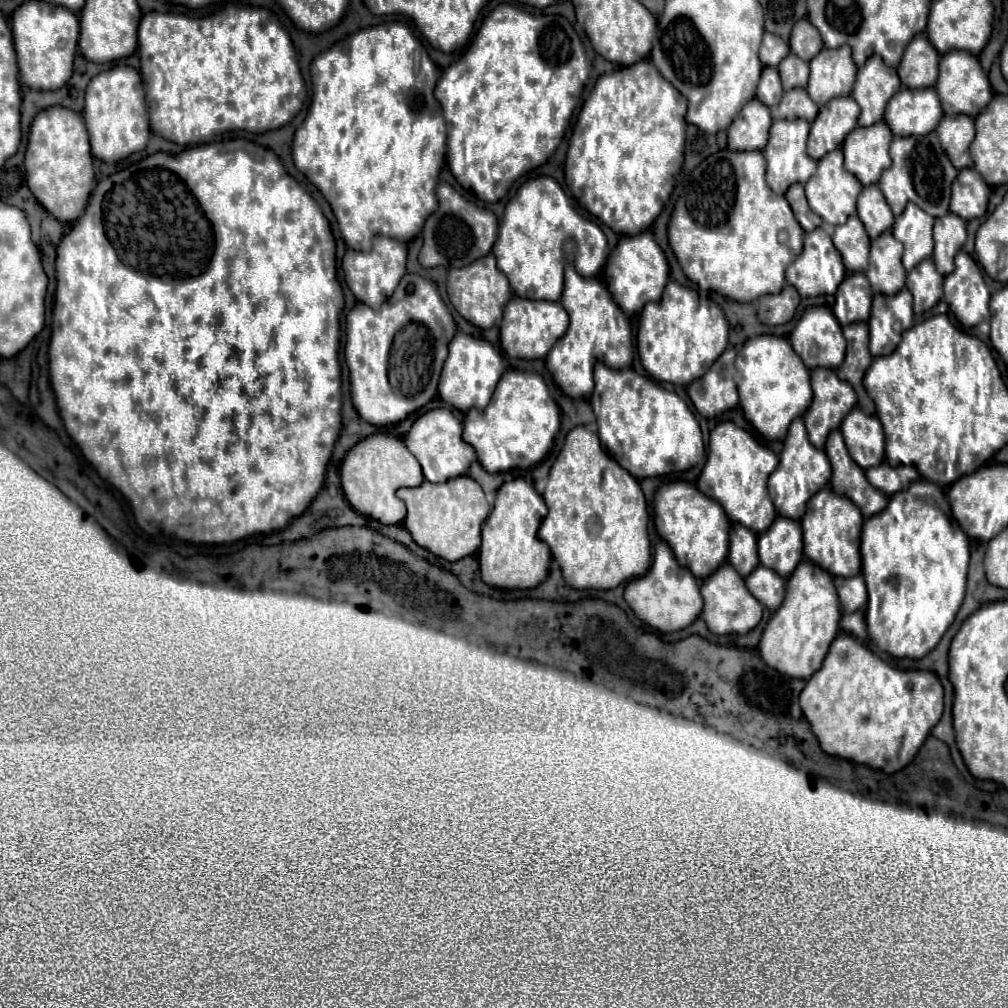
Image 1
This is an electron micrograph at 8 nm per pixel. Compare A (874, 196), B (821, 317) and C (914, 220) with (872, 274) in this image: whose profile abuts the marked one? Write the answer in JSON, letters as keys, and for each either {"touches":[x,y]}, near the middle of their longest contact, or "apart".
{"A":{"touches":[881,234]},"B":"apart","C":{"touches":[902,249]}}

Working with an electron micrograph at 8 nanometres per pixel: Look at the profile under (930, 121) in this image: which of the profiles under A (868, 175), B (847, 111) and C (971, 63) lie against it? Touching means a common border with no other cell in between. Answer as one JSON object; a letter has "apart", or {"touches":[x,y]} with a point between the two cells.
{"A":{"touches":[888,127]},"B":"apart","C":{"touches":[939,100]}}

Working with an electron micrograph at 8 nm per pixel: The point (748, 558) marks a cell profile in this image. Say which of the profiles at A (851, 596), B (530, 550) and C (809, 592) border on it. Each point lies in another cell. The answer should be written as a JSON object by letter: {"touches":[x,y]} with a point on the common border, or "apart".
{"A":"apart","B":"apart","C":"apart"}

